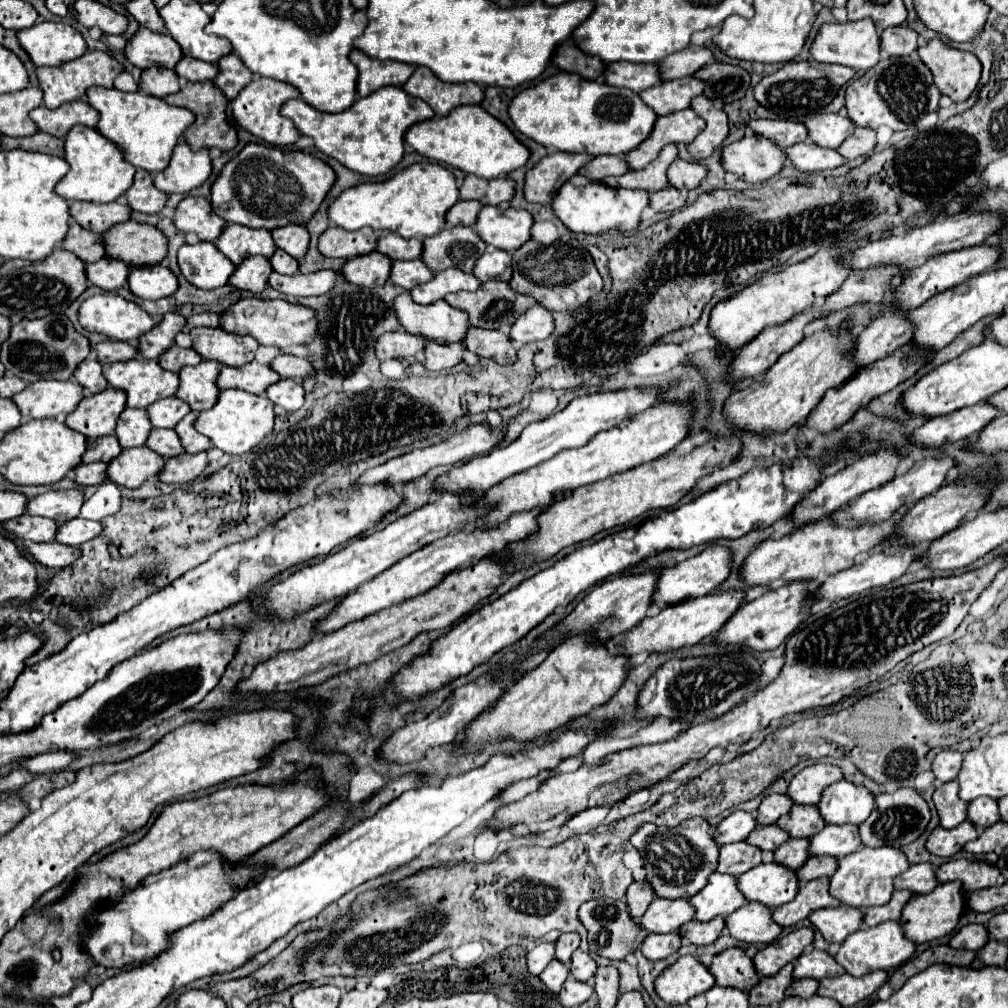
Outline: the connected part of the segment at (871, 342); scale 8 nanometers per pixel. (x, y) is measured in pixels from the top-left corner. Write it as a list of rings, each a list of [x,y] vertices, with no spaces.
[[[885,310],[857,334],[851,352],[851,362],[857,368],[873,364],[875,360],[881,360],[883,356],[895,352],[895,348],[907,344],[911,340],[911,332],[913,328],[907,322],[905,312]]]

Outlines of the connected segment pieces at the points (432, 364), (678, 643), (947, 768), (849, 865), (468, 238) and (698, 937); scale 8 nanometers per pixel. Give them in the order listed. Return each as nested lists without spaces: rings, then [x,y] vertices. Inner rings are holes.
[[[427,342],[425,344],[425,368],[427,370],[435,370],[435,372],[443,372],[449,368],[455,368],[457,364],[463,362],[463,354],[467,352],[467,348],[463,348],[463,344],[435,344],[435,342]]]
[[[735,590],[735,592],[713,592],[707,596],[701,596],[699,600],[687,600],[681,604],[673,604],[669,608],[663,608],[653,618],[643,618],[641,624],[637,624],[635,628],[609,638],[605,642],[605,648],[611,654],[629,658],[639,652],[647,652],[647,654],[663,652],[665,654],[665,652],[679,650],[683,646],[695,646],[699,644],[699,640],[713,636],[731,618],[731,614],[741,606],[741,598],[743,598],[743,592]]]
[[[941,750],[933,760],[933,774],[935,778],[943,782],[951,782],[957,778],[963,764],[963,754],[957,750]]]
[[[879,846],[879,848],[859,848],[857,852],[843,856],[839,860],[837,872],[831,876],[831,888],[829,892],[841,900],[843,904],[857,906],[857,908],[871,908],[871,906],[883,906],[887,900],[891,900],[891,894],[895,890],[893,880],[895,876],[903,874],[903,870],[909,868],[909,860],[899,848],[891,846]]]
[[[467,226],[445,228],[437,236],[429,236],[423,240],[423,262],[433,270],[441,272],[445,268],[461,268],[471,272],[475,268],[475,260],[483,256],[487,246],[479,240],[479,234]]]
[[[719,916],[709,922],[691,920],[679,928],[679,934],[683,938],[689,938],[689,942],[693,942],[697,946],[705,946],[705,944],[713,944],[719,938],[723,928],[725,928],[725,918]]]

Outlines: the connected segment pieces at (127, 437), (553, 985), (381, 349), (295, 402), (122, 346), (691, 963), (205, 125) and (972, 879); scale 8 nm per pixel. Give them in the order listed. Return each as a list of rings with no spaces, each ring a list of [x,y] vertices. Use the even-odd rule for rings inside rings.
[[[125,408],[117,420],[115,434],[119,438],[121,448],[143,446],[151,432],[151,420],[147,420],[147,410]]]
[[[551,960],[551,964],[539,974],[539,978],[547,984],[547,988],[551,990],[551,992],[559,992],[559,988],[563,986],[563,982],[565,982],[565,978],[569,976],[569,966],[567,964],[563,964],[561,960]]]
[[[397,330],[397,332],[383,334],[377,340],[375,354],[379,360],[391,360],[391,358],[413,360],[419,352],[423,352],[423,344],[425,340],[421,336],[411,336],[409,332]]]
[[[281,378],[277,384],[271,384],[267,388],[267,398],[279,406],[285,408],[289,412],[295,412],[303,406],[305,402],[305,390],[301,384],[297,384],[291,378]]]
[[[107,340],[95,346],[97,350],[97,360],[103,366],[111,366],[115,362],[125,362],[125,360],[133,360],[135,356],[139,356],[139,350],[135,344],[129,342],[115,342],[115,340]]]
[[[681,956],[655,980],[657,994],[667,1004],[685,1004],[689,998],[715,986],[715,976],[695,956]]]
[[[207,80],[207,82],[185,82],[177,94],[167,96],[165,100],[169,104],[183,106],[195,114],[195,122],[185,130],[185,140],[191,144],[191,148],[213,148],[213,146],[217,146],[223,152],[229,152],[237,146],[237,140],[239,140],[237,130],[225,114],[229,100],[223,96],[223,92],[219,92],[219,88],[215,88],[215,84],[211,80]]]
[[[949,860],[939,866],[937,870],[937,880],[939,882],[951,882],[951,880],[961,880],[965,892],[981,890],[995,886],[995,880],[999,876],[999,868],[995,868],[989,862],[973,862],[973,860]]]

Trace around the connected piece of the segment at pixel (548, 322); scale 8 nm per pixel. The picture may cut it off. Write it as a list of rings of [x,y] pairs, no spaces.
[[[541,304],[529,308],[517,322],[511,326],[511,340],[515,344],[527,344],[533,340],[545,340],[555,330],[555,318]]]

